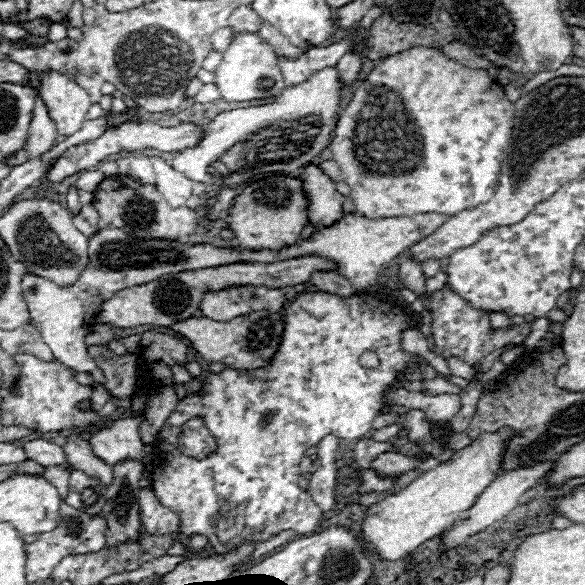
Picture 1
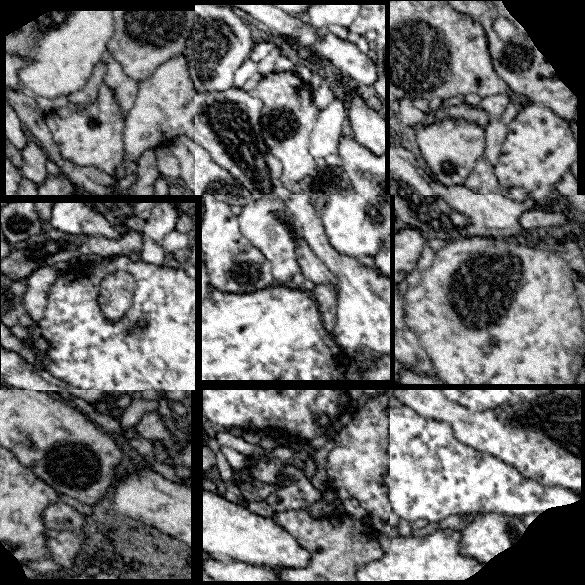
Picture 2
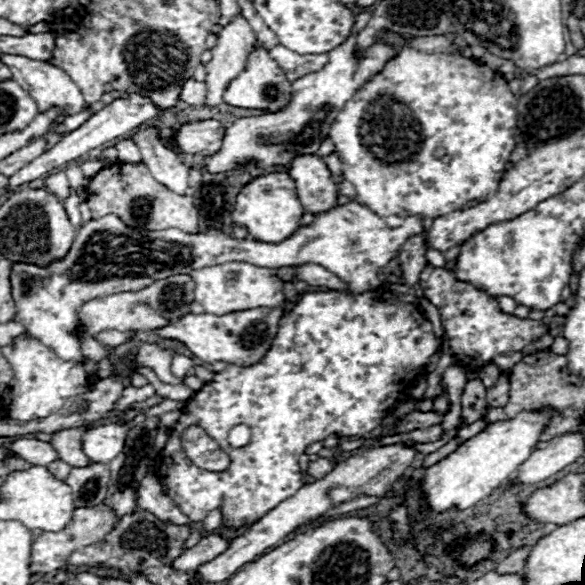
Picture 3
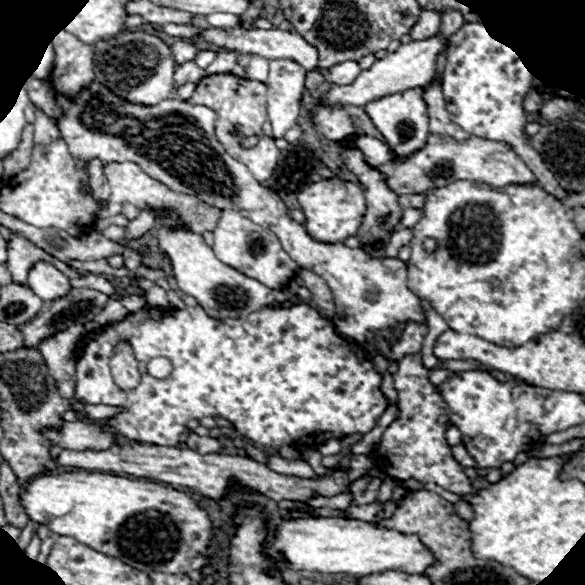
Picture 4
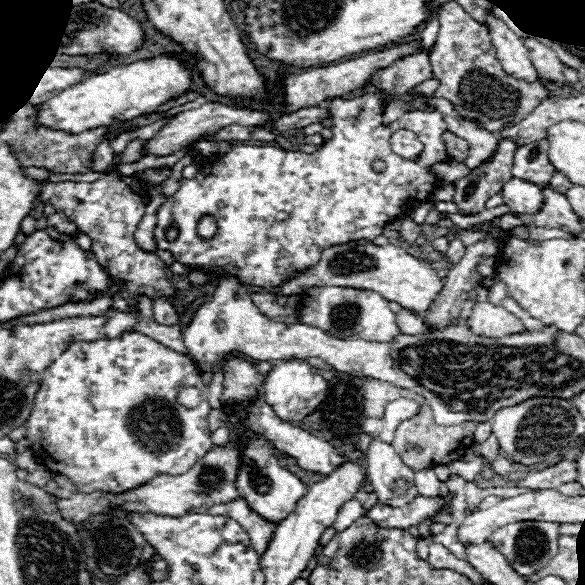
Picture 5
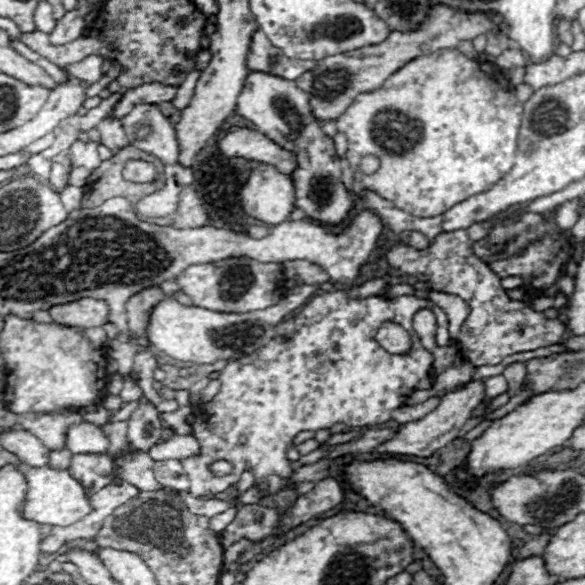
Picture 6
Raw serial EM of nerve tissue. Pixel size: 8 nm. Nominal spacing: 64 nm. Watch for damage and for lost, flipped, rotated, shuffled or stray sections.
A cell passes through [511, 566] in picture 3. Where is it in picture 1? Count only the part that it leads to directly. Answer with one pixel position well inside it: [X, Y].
[496, 580]

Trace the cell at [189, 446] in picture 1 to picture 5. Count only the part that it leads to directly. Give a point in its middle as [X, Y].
[404, 144]

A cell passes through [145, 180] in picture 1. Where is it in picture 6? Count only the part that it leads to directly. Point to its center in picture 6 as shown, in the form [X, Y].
[112, 132]

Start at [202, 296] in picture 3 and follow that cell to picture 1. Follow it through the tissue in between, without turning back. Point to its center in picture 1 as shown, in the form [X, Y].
[228, 305]

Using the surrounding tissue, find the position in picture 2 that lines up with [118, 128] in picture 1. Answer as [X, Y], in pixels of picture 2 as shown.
[342, 64]

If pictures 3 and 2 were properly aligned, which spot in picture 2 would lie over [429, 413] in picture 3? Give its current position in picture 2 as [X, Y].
[264, 467]

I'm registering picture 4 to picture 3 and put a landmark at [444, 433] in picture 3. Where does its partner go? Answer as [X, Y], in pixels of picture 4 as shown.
[317, 498]

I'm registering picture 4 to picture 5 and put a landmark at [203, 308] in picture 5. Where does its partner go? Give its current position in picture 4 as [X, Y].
[380, 319]

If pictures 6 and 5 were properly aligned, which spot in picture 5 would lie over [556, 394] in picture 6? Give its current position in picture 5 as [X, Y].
[61, 131]

